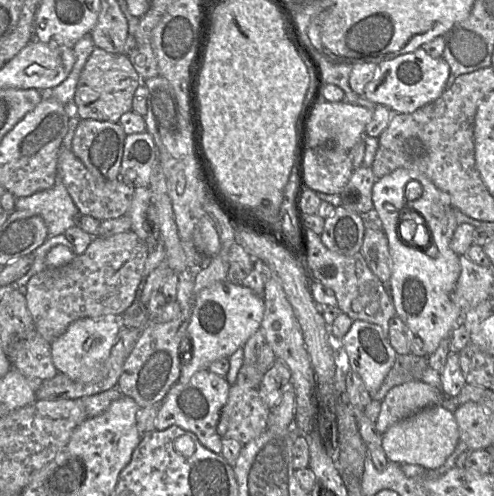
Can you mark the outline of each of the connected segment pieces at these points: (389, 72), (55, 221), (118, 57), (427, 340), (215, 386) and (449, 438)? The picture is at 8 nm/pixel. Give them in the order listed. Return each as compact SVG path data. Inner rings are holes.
M420 47L379 63L363 95L376 104L389 107L393 112L413 113L443 94L449 74L450 66L443 57L434 58Z
M58 173L52 188L17 198L15 210L28 210L40 215L45 221L49 237L63 234L75 226L80 214Z
M95 47L86 61L76 84L72 103L72 112L82 119L119 122L120 117L132 110L132 102L136 89L143 82L126 54L114 54Z
M398 168L376 180L372 188L372 202L388 239L392 259L389 284L396 315L415 336L422 339L427 355L431 355L443 339L450 339L452 330L462 320L461 310L452 301L452 293L461 274L459 255L450 248L452 236L458 227L455 208L446 192L438 189L425 175L407 168ZM410 181L417 181L422 186L422 196L415 201L407 201L405 197L405 188ZM385 203L391 204L394 210L385 209ZM405 207L417 210L421 217L420 223L414 221L412 228L420 228L420 224L424 223L413 240L408 233L408 218L401 228L395 224L398 212ZM424 237L428 239L427 243L424 243Z
M208 369L196 372L188 382L176 382L160 402L155 427L163 431L171 426L178 426L195 434L199 442L214 452L221 454L222 438L217 433L220 411L226 404L231 385L225 377L218 376Z
M439 405L425 408L390 426L382 435L382 448L389 461L414 464L432 471L445 463L459 441L459 429L453 413Z

